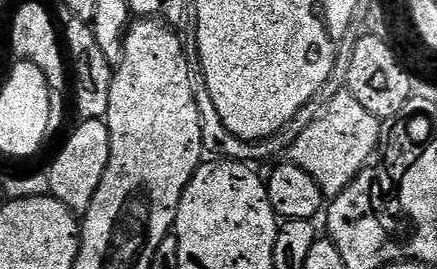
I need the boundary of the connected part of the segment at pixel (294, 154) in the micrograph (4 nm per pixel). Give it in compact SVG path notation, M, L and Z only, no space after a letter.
M345 92L334 96L334 100L330 100L330 104L324 107L318 120L314 120L314 124L310 124L310 128L306 128L306 132L302 132L302 136L298 136L298 140L294 140L292 147L286 151L286 158L287 161L310 172L325 196L335 196L341 194L360 175L360 169L373 161L381 142L381 119L376 118L374 112L366 112L366 108L362 108L362 104L358 104L358 100L354 100L352 94Z

